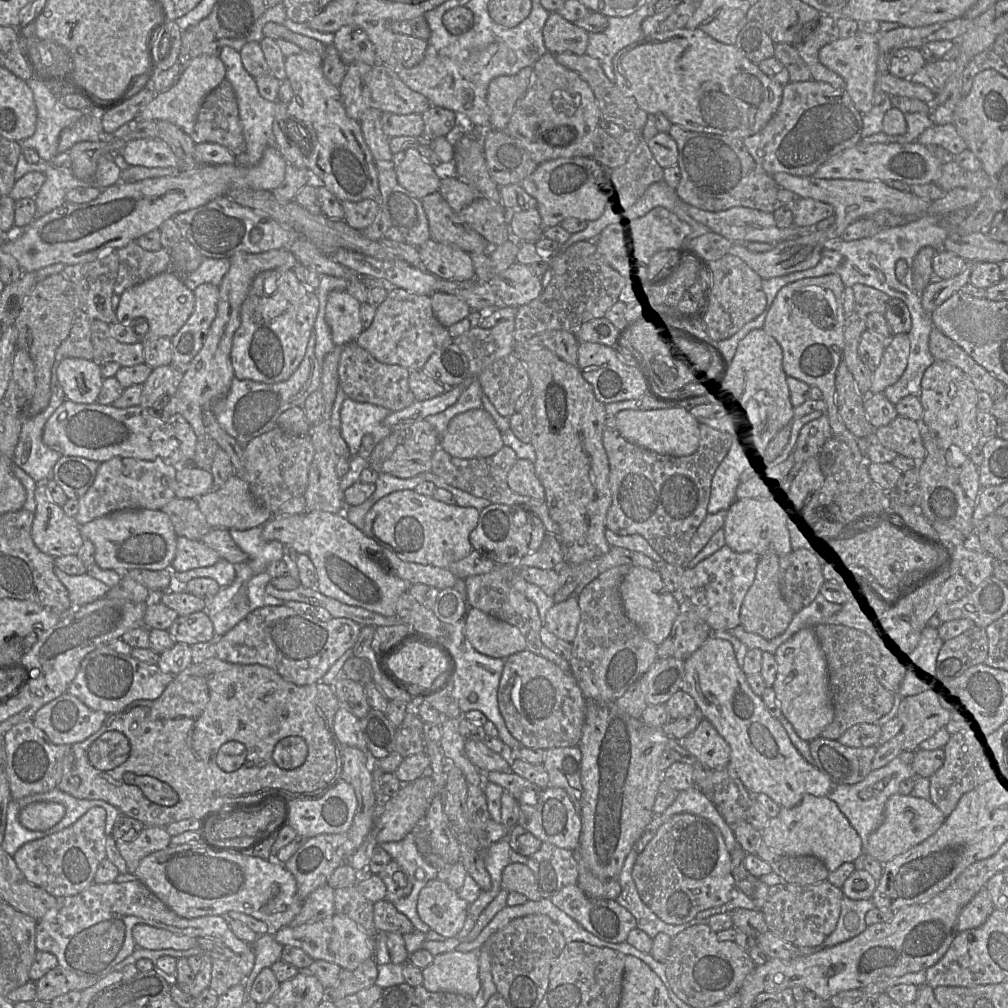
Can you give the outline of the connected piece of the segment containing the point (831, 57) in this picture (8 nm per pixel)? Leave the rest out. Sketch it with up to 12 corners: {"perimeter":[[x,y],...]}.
{"perimeter":[[858,31],[819,51],[861,114],[878,79],[878,34]]}

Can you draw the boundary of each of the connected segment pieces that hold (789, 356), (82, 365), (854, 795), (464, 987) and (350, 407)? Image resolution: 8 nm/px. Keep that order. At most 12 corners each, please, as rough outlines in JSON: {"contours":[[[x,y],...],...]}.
{"contours":[[[838,274],[777,293],[763,329],[785,374],[820,389],[833,436],[865,455],[835,404],[843,359]],[[66,358],[56,373],[66,399],[97,403],[100,364]],[[896,757],[861,782],[834,786],[835,802],[862,842],[882,824],[887,800],[916,778]],[[478,952],[434,956],[422,969],[430,992],[474,998],[480,990]],[[346,397],[340,434],[351,456],[370,434],[377,444],[393,430],[384,425],[392,412]]]}

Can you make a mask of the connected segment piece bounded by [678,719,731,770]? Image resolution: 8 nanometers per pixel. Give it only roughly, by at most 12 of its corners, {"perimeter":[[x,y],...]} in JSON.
{"perimeter":[[703,719],[678,740],[711,770],[727,767],[731,749]]}

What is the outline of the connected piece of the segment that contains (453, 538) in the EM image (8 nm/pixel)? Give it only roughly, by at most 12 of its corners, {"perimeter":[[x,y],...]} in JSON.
{"perimeter":[[414,490],[382,497],[364,534],[404,561],[448,568],[479,512]]}

